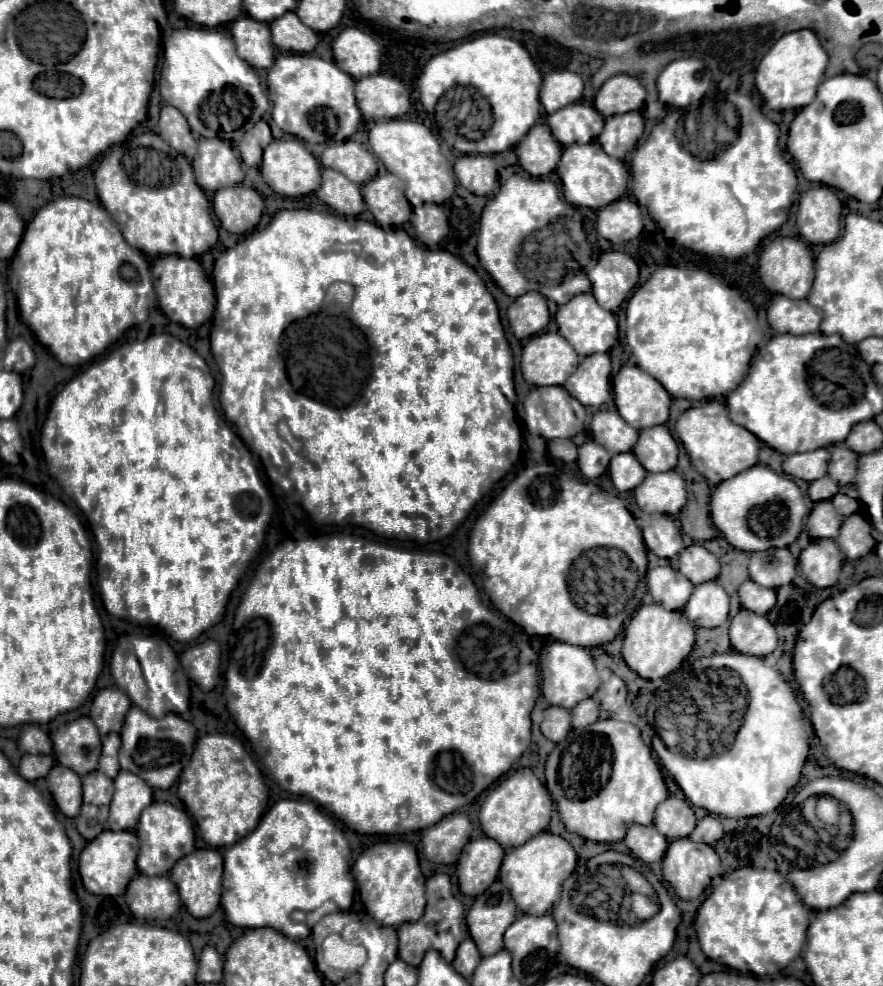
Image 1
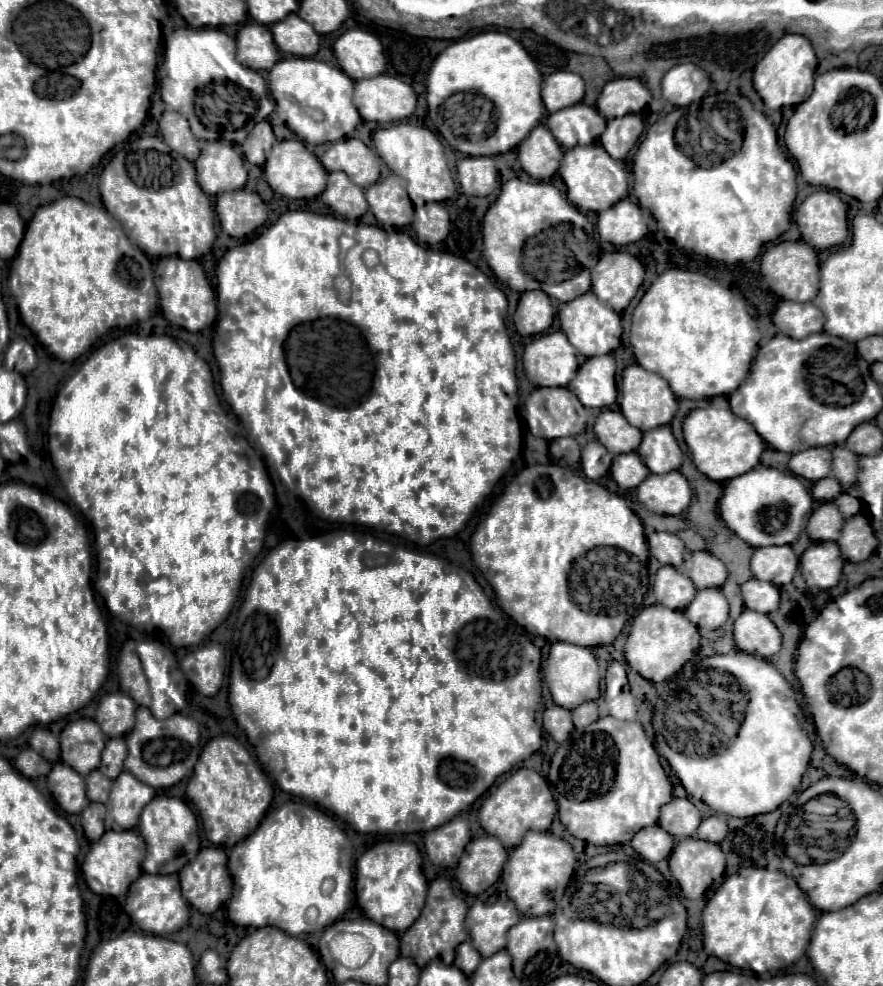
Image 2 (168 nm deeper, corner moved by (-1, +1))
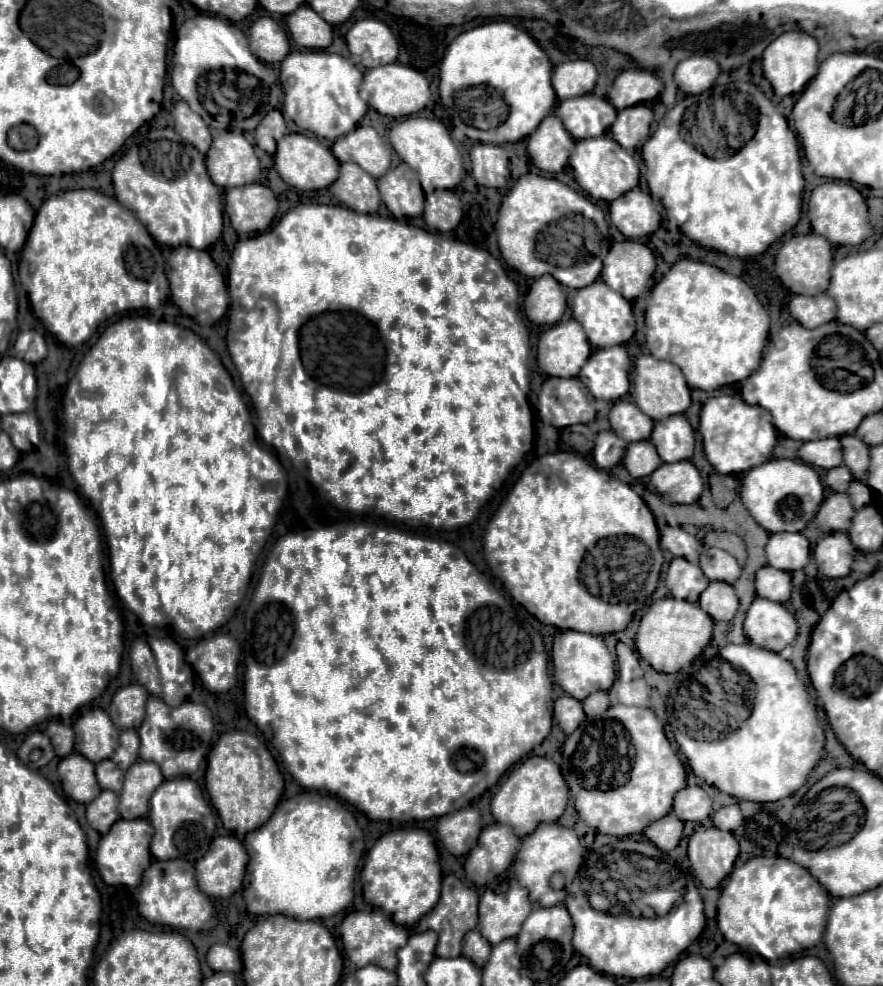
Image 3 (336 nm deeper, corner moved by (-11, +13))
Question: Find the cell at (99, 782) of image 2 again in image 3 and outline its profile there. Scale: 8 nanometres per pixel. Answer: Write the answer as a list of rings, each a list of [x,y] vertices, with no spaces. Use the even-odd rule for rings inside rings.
[[[110,759],[96,765],[96,779],[102,789],[110,789],[114,793],[120,793],[122,791],[122,777],[124,777],[124,773]]]

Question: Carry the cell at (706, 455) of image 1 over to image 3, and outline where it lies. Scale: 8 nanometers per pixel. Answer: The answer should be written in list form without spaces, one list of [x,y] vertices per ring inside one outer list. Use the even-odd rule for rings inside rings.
[[[738,395],[712,397],[700,411],[700,427],[704,439],[704,453],[718,473],[746,473],[750,467],[764,463],[772,457],[776,445],[776,427],[772,425],[770,413],[758,405],[744,403]]]

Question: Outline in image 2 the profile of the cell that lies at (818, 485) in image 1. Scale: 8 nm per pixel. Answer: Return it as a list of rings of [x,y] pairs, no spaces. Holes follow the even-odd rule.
[[[832,475],[816,481],[814,487],[812,487],[812,495],[818,501],[834,501],[836,495],[840,495],[840,493],[842,493],[842,487]]]

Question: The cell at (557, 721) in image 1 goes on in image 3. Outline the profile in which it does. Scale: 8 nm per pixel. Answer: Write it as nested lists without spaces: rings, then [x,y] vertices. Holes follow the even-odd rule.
[[[562,695],[554,701],[554,719],[558,721],[560,729],[570,735],[576,731],[576,727],[584,721],[584,711],[582,703],[570,695]]]

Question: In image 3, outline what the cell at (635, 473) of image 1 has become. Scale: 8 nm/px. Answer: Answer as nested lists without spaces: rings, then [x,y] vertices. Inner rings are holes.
[[[636,441],[628,445],[622,463],[628,473],[638,479],[648,477],[662,463],[662,459],[658,459],[658,453],[654,451],[654,445],[650,441]]]

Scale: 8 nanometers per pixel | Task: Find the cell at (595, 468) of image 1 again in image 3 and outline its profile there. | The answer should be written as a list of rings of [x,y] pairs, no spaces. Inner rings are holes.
[[[602,431],[596,435],[594,445],[594,461],[600,469],[612,469],[622,461],[622,455],[626,451],[626,441],[618,439],[614,431]]]

